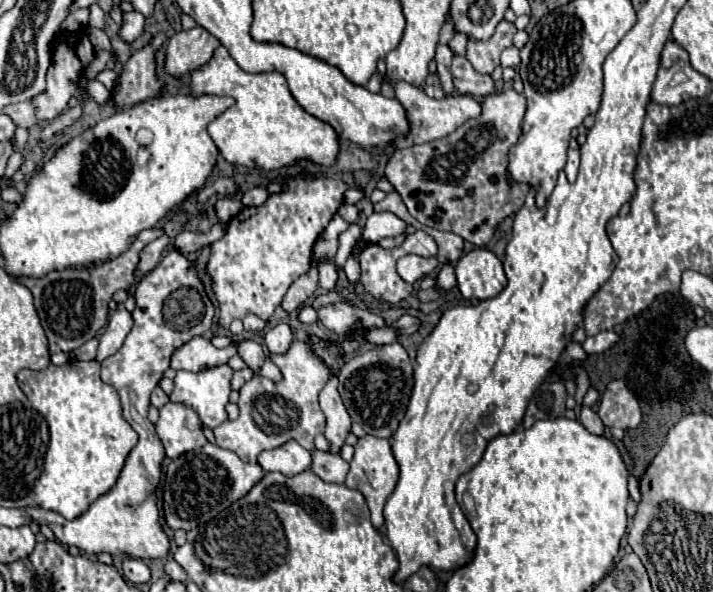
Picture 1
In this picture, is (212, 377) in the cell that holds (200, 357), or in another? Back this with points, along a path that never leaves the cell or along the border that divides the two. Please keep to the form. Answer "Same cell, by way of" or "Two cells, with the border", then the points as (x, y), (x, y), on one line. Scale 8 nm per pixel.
Two cells, with the border (176, 371), (186, 370), (189, 372), (199, 373), (203, 370), (207, 370), (207, 368), (214, 368), (217, 366), (228, 364)

